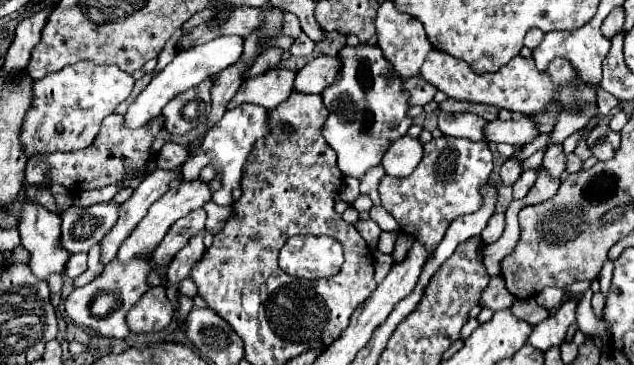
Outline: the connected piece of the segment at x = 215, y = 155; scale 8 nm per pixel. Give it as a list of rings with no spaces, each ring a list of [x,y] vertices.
[[[240,105],[232,111],[226,111],[224,117],[220,119],[220,123],[206,133],[206,139],[204,139],[202,147],[212,153],[212,165],[214,165],[216,173],[222,179],[221,189],[212,196],[212,200],[217,205],[227,206],[234,202],[231,192],[234,187],[240,187],[242,167],[244,167],[248,155],[252,153],[252,147],[254,147],[256,139],[260,139],[268,133],[270,133],[270,129],[268,129],[268,111],[264,107],[258,107],[258,105]]]

